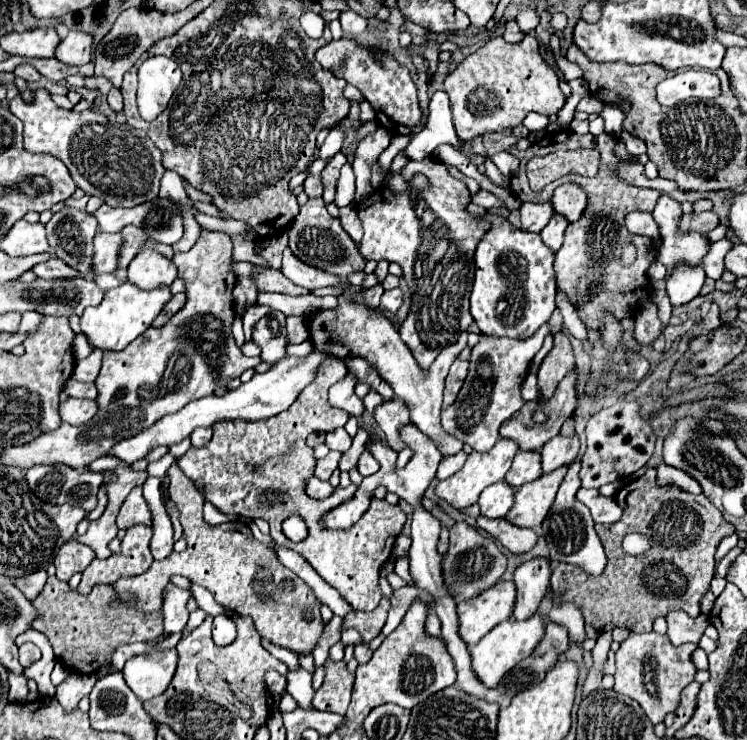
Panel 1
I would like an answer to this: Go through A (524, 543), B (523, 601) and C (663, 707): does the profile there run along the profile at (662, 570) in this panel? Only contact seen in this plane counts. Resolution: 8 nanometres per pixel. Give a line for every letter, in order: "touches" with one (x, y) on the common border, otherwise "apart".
A: apart
B: touches (550, 579)
C: touches (641, 633)

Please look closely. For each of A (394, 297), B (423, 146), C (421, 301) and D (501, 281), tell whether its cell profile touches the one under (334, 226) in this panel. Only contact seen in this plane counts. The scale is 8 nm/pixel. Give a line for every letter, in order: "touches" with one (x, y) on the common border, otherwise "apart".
A: apart
B: apart
C: touches (362, 253)
D: apart

